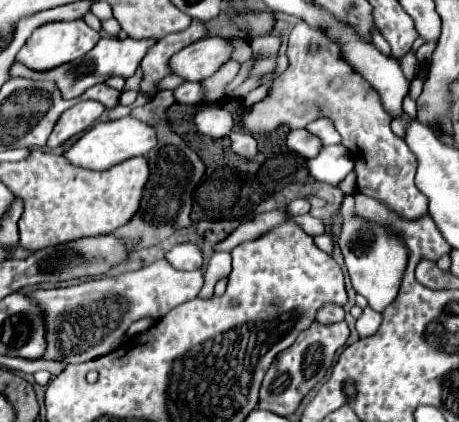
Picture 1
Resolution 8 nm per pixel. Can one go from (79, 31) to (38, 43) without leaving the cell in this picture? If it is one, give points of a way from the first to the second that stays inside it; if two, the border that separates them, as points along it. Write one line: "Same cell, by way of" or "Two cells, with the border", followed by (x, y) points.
Same cell, by way of (72, 35)

